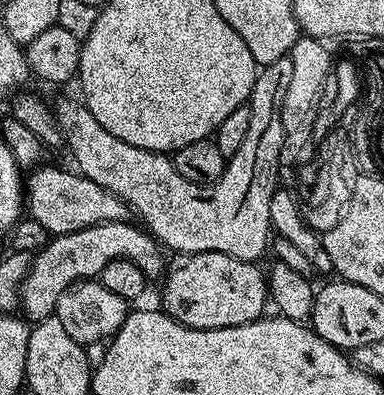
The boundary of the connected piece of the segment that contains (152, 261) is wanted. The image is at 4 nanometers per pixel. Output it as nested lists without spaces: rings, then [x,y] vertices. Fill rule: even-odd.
[[[101,222],[73,234],[51,236],[45,247],[34,253],[31,268],[19,291],[19,308],[28,321],[48,320],[55,315],[57,300],[65,288],[79,280],[97,278],[114,260],[131,260],[148,278],[162,277],[165,271],[164,249],[150,232],[132,222]]]

